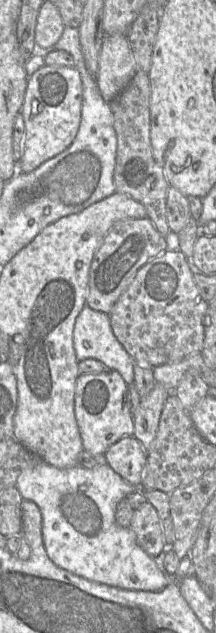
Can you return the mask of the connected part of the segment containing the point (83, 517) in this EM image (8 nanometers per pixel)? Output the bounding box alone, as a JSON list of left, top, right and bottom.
[16,462,174,592]

